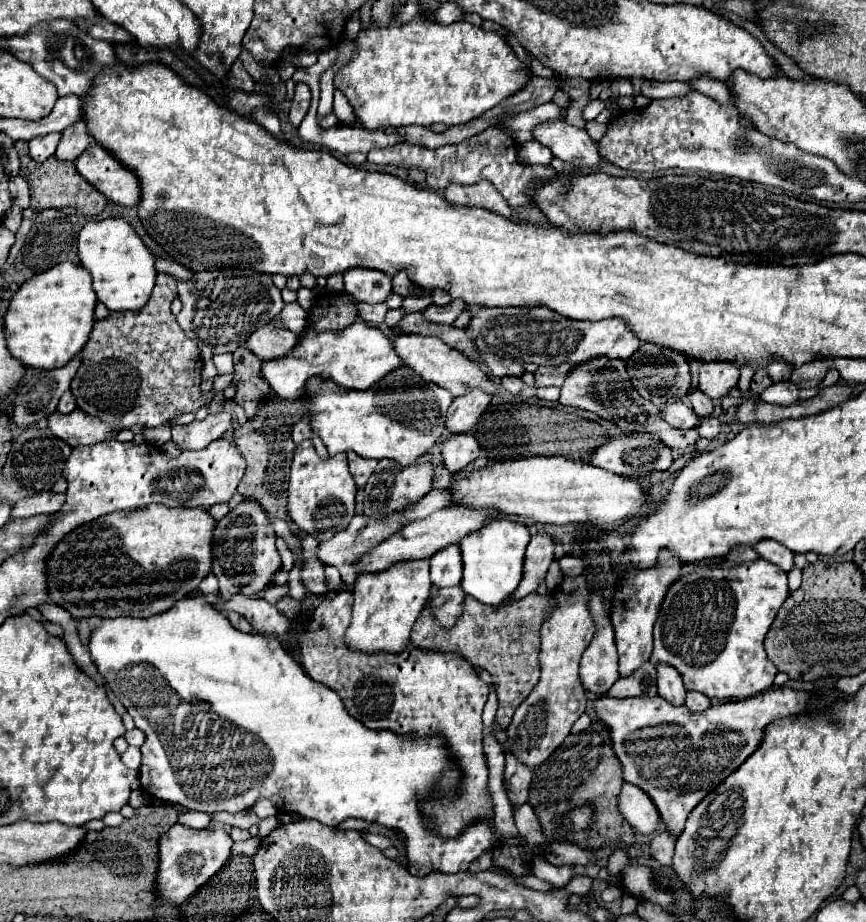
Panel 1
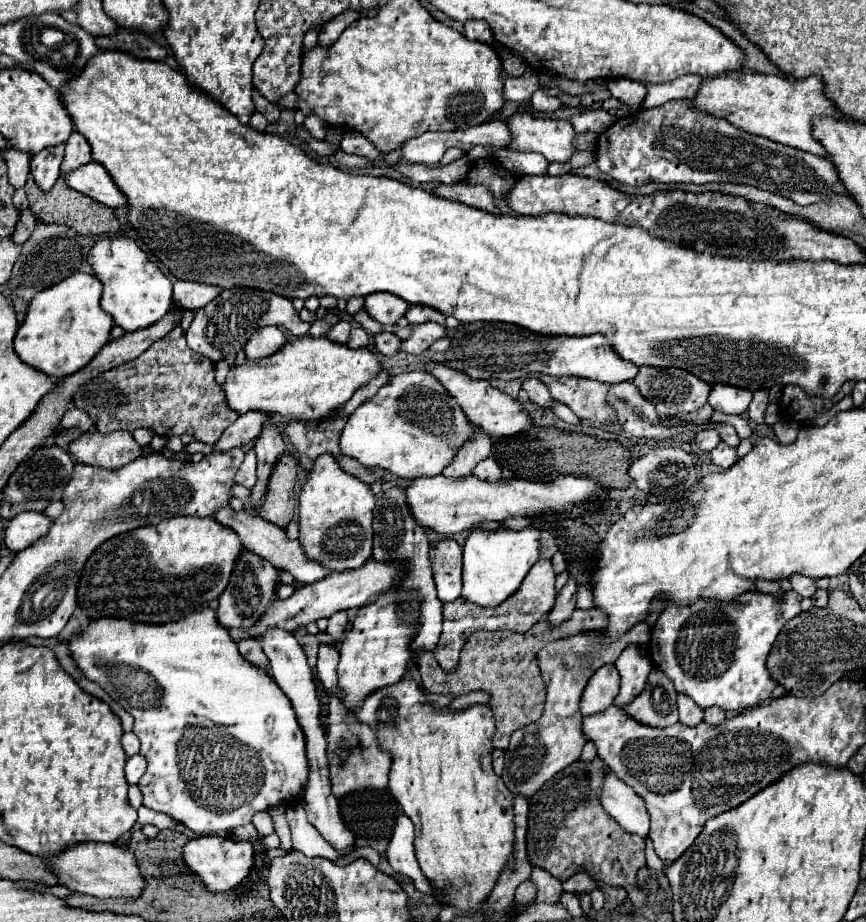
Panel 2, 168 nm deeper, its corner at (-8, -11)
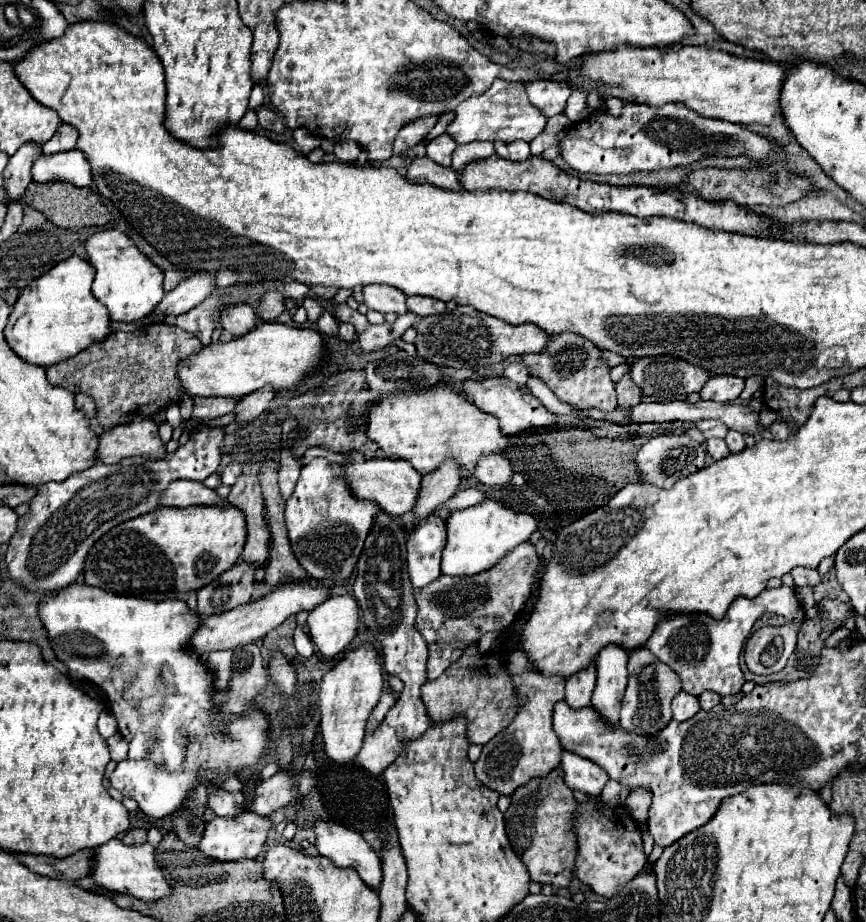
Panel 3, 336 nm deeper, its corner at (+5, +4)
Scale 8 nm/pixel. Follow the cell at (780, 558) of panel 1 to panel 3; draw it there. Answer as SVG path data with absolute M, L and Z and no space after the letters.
M794 568L790 574L794 578L794 586L816 586L820 582L820 574L816 570Z

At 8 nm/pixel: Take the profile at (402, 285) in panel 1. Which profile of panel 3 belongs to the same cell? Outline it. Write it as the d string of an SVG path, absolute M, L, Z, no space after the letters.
M408 296L408 310L418 316L430 316L436 312L444 312L446 304L428 296Z

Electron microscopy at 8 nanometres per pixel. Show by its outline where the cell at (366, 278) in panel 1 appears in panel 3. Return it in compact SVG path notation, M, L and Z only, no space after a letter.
M364 286L364 304L370 310L388 314L404 314L406 312L406 294L398 288L390 286Z

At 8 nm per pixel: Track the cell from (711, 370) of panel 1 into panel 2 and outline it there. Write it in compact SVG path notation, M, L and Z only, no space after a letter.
M713 387L709 395L709 405L715 411L723 411L729 415L741 415L747 411L749 403L753 399L751 391L741 391L739 387Z

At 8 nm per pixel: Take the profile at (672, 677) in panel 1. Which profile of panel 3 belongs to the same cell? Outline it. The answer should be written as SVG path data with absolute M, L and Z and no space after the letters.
M678 692L672 700L672 712L674 712L674 720L678 722L684 722L688 718L692 718L696 712L700 710L698 706L698 698L688 694L688 692Z

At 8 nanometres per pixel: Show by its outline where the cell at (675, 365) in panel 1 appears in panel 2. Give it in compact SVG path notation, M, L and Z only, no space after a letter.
M641 367L637 377L633 379L635 387L639 389L639 393L649 399L659 417L667 417L667 415L675 415L675 413L691 413L701 409L707 403L707 397L711 393L711 385L707 385L705 381L697 379L695 375L691 375L689 371L683 369L653 369L653 367Z

